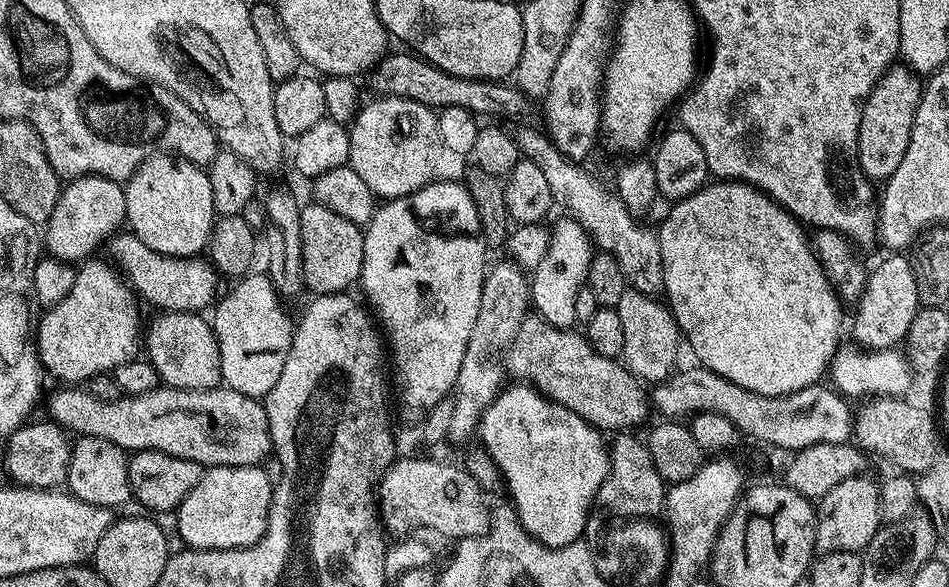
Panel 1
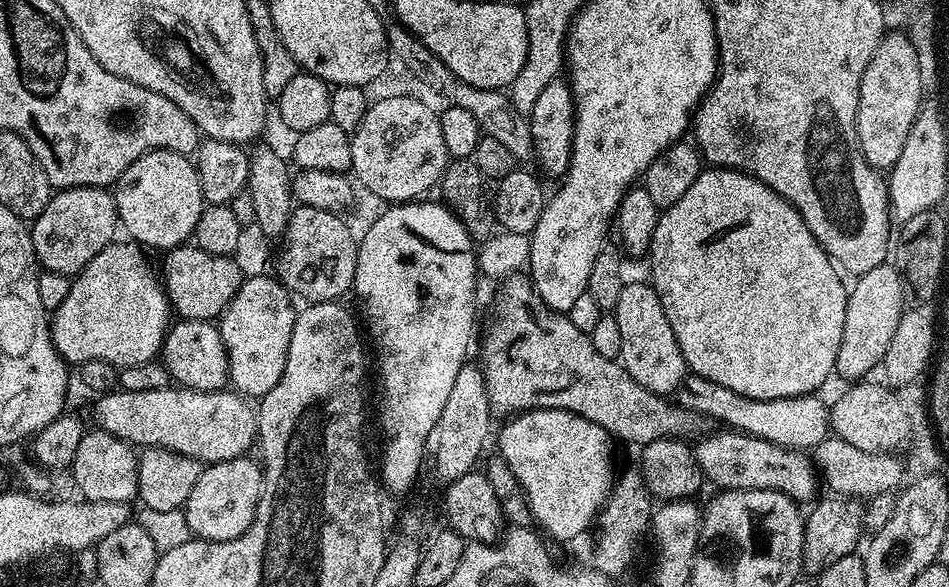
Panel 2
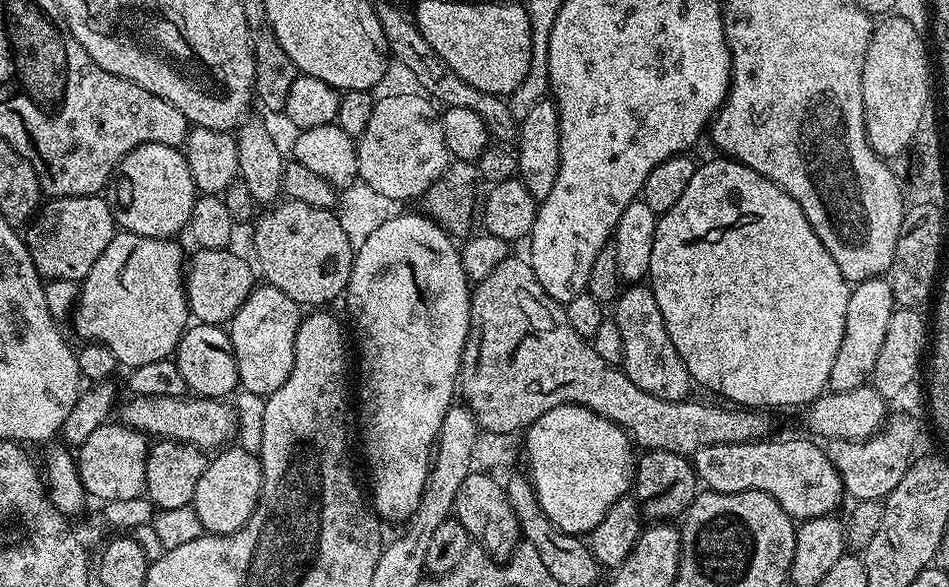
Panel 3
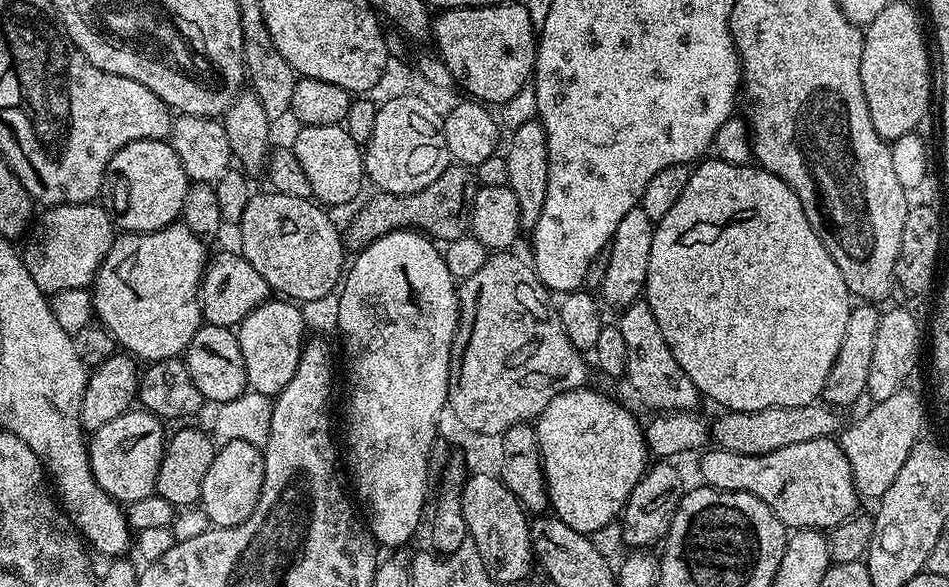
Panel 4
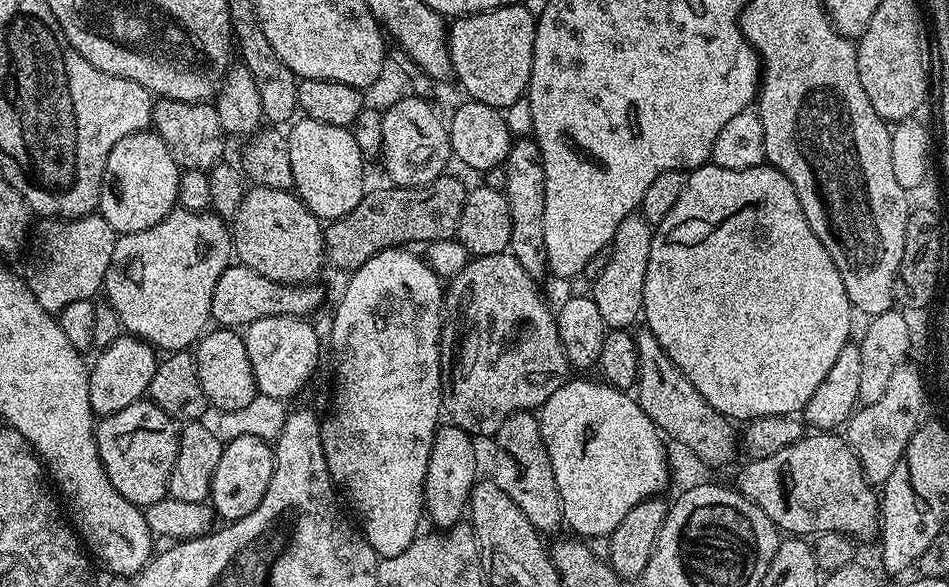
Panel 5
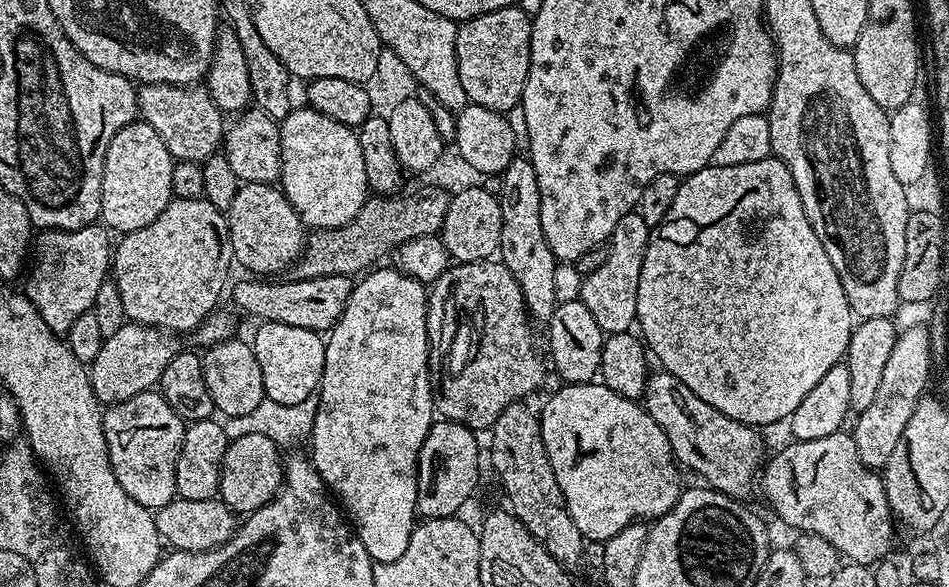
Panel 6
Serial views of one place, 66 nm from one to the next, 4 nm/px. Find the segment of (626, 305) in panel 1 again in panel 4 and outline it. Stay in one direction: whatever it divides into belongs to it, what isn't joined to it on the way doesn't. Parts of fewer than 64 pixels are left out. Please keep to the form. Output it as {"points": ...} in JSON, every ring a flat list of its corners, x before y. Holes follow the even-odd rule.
{"points":[[641,298,628,304,620,313,618,327,622,330,622,339,626,342,626,381,636,391,636,396,652,410,692,410,702,400,700,392,690,382,688,375,678,366,678,358,670,354,670,346,666,346,666,338,662,338,662,330,658,330,658,322,654,318,654,310,650,310,647,300]]}

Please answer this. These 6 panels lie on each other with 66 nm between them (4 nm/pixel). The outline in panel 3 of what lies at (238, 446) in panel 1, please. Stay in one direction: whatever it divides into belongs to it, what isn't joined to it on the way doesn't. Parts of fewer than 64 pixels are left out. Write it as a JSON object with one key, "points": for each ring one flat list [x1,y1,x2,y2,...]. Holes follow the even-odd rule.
{"points":[[188,394,183,398,132,396,122,408,123,404,119,409,120,416,118,412,118,420,127,428,138,430,149,438,180,440,184,444,193,444,195,448,223,449,236,432,236,412,223,399,209,400,195,394]]}

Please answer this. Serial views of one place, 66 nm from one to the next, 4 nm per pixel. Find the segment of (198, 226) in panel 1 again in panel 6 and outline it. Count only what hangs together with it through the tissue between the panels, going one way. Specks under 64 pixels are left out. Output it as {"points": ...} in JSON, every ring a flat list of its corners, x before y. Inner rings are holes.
{"points":[[133,122,122,126,110,146,106,146,102,174,102,206,100,220,113,233,123,234,150,226,174,198,172,195,172,165,174,161,166,142,158,138,154,126],[116,231,116,232,115,232]]}

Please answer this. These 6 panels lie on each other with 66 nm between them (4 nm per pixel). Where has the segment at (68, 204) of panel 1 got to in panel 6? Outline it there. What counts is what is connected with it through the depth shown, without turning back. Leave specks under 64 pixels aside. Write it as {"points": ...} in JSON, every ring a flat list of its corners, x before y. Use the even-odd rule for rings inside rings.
{"points":[[99,223,87,224,78,230,58,230,57,228,46,228,37,231,34,236,34,252,37,252,36,261,31,261,28,276,28,288,26,295,34,310,42,314,42,322,50,326,50,330,57,334,66,334,70,326,82,314,93,311,98,288,107,281,110,276,110,265,114,251,114,240,107,227]]}

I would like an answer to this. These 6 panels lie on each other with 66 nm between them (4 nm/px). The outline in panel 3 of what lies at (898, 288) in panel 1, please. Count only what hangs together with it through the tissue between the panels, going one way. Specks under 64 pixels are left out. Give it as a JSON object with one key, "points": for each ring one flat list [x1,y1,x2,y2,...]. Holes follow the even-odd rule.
{"points":[[887,279,861,280,849,291,846,306,846,330,842,346,838,346,838,355,830,369,828,388,833,392,858,390,871,381,874,362,878,362,878,350,886,338,886,326,894,311,892,285]]}

